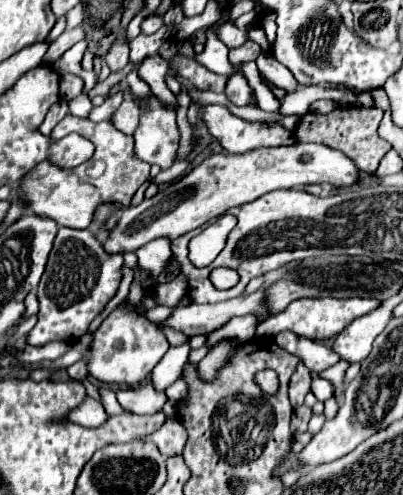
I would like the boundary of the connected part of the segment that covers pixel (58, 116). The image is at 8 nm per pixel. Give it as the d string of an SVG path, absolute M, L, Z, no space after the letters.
M66 100L56 102L56 106L52 106L52 110L46 114L46 118L44 118L42 126L40 126L40 132L50 134L52 128L54 128L66 114L68 114L68 102L66 102Z

